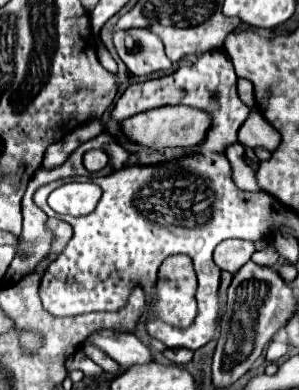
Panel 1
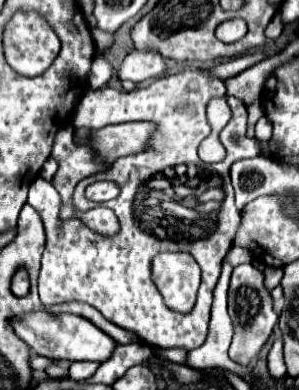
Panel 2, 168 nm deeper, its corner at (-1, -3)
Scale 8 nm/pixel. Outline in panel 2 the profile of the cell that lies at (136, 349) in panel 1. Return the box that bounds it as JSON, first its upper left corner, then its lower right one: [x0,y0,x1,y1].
[12,312,116,362]

